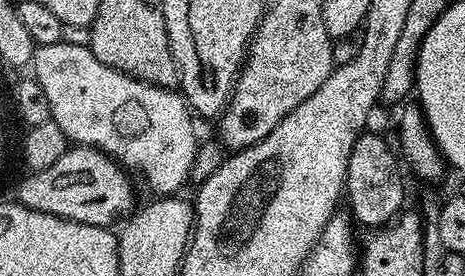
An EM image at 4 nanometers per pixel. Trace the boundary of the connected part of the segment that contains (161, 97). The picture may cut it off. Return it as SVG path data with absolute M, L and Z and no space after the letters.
M69 40L37 47L34 51L32 76L40 84L40 88L44 88L48 104L52 104L52 121L60 124L71 143L95 146L96 149L103 150L139 183L142 181L154 196L177 195L181 191L178 189L190 182L190 169L200 138L199 135L194 135L195 119L181 93L165 86L142 82L116 68L108 68L108 64L100 64L100 60L96 60L89 45L72 44Z

